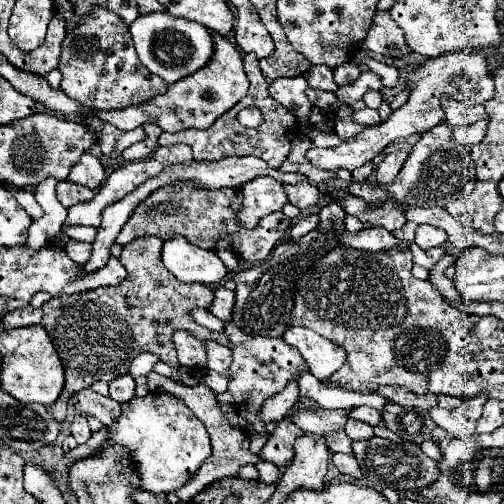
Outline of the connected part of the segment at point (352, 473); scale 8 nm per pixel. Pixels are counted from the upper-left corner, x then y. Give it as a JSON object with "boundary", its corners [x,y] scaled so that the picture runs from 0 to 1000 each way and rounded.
{"boundary":[[[669,899],[669,903],[665,903],[665,923],[669,923],[669,931],[673,931],[681,942],[716,950],[716,931],[712,931],[712,919],[708,919],[708,911],[704,911],[700,903]]]}

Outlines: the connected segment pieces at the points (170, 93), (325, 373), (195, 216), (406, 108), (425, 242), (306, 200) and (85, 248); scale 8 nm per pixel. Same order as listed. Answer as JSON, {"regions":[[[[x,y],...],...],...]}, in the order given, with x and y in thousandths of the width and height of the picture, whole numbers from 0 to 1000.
{"regions":[[[[419,65],[423,73],[423,109],[407,133],[375,149],[375,157],[355,157],[351,165],[335,169],[331,185],[304,192],[296,204],[280,204],[268,212],[252,212],[244,220],[188,220],[204,240],[216,240],[220,248],[256,260],[284,244],[312,244],[323,260],[347,264],[359,256],[411,256],[423,248],[446,220],[454,220],[462,208],[470,208],[494,177],[490,149],[478,133],[478,109],[458,89],[454,77],[446,77],[435,65]]],[[[573,649],[562,677],[589,688],[629,752],[645,752],[685,720],[685,696],[609,649]]],[[[347,363],[343,371],[319,371],[304,379],[284,403],[272,407],[256,438],[244,446],[232,482],[252,486],[268,470],[280,466],[308,466],[315,474],[335,474],[343,466],[367,466],[379,482],[435,498],[435,494],[454,494],[466,506],[474,506],[486,522],[514,522],[522,518],[538,494],[565,474],[565,454],[577,450],[577,435],[569,435],[558,419],[526,427],[510,450],[486,454],[470,438],[470,419],[478,415],[478,375],[458,375],[458,371],[438,371],[431,379],[407,379],[399,371],[375,371],[375,363],[355,367]]],[[[903,101],[891,109],[871,109],[863,117],[847,117],[843,129],[823,137],[808,157],[808,169],[815,173],[815,188],[812,188],[808,204],[800,212],[792,212],[788,220],[780,220],[768,240],[740,248],[740,252],[724,252],[716,264],[708,264],[704,272],[696,272],[688,280],[677,280],[677,288],[669,288],[669,292],[657,292],[657,296],[617,292],[609,300],[609,315],[621,327],[629,327],[633,335],[653,335],[653,339],[665,339],[673,331],[696,335],[696,339],[708,331],[720,331],[724,323],[732,323],[748,308],[756,308],[760,296],[780,276],[812,272],[812,268],[827,268],[827,264],[835,268],[835,264],[851,260],[855,252],[871,248],[883,236],[883,224],[871,208],[875,188],[887,188],[887,192],[911,196],[911,200],[946,196],[946,208],[974,196],[978,192],[978,161],[970,149],[974,149],[974,137],[966,133],[966,117],[958,105],[946,105],[946,101]]],[[[831,446],[827,450],[827,462],[823,462],[823,482],[835,490],[835,494],[859,494],[859,490],[875,490],[879,482],[887,478],[887,466],[883,458],[867,454],[867,450],[855,450],[855,446]]],[[[589,363],[589,367],[565,367],[565,383],[573,391],[573,403],[581,403],[593,415],[617,415],[633,403],[637,379],[621,363]]],[[[141,474],[129,486],[129,498],[153,526],[169,526],[177,518],[177,510],[181,510],[181,482],[161,482],[161,478]]]]}

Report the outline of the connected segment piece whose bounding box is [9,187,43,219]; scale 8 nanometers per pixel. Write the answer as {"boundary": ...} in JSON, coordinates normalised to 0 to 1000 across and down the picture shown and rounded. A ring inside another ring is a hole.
{"boundary":[[[18,371],[18,379],[26,383],[26,391],[34,395],[34,403],[54,419],[54,427],[62,435],[77,435],[85,427],[85,415],[77,411],[77,403],[65,391],[65,379],[54,375],[34,375],[34,371]]]}

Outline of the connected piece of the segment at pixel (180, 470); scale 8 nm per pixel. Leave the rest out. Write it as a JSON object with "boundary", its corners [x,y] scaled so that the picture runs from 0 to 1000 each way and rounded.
{"boundary":[[[304,776],[304,784],[264,788],[260,800],[240,804],[240,827],[216,843],[216,883],[240,879],[260,895],[260,911],[272,919],[280,938],[280,970],[335,978],[359,970],[415,911],[419,871],[407,843],[359,800],[359,792]]]}

